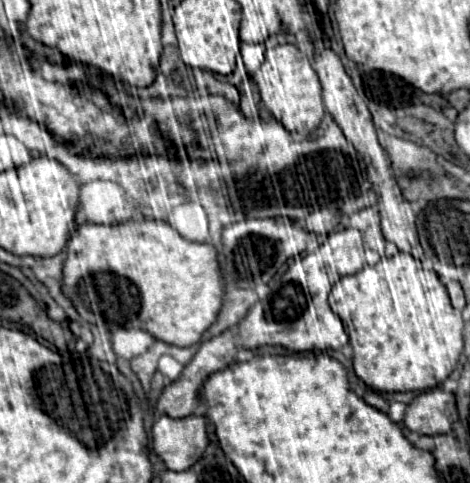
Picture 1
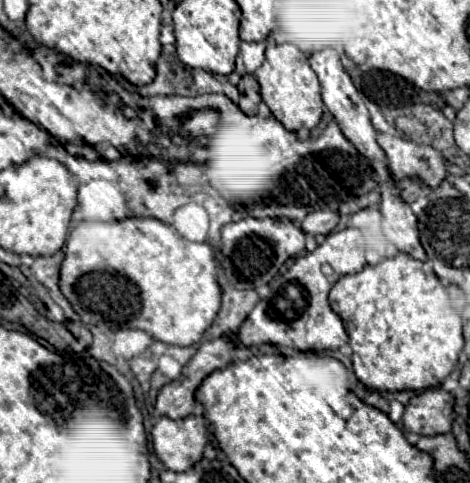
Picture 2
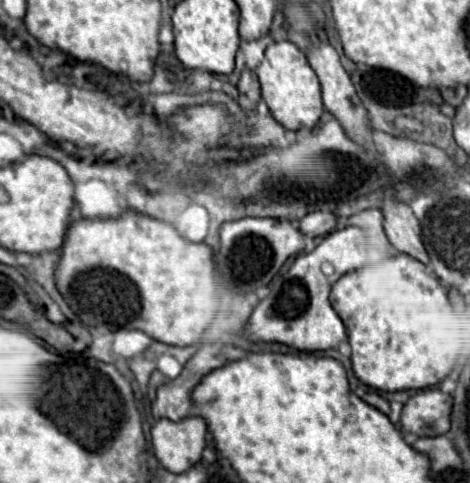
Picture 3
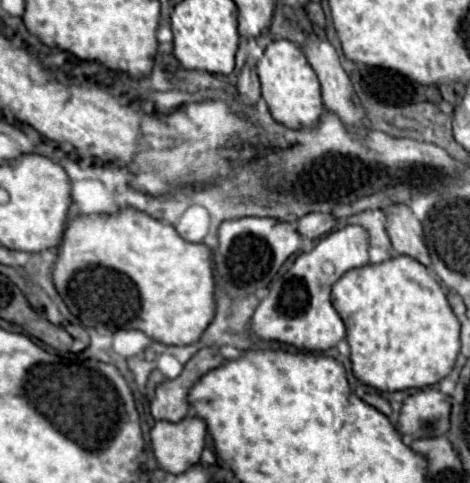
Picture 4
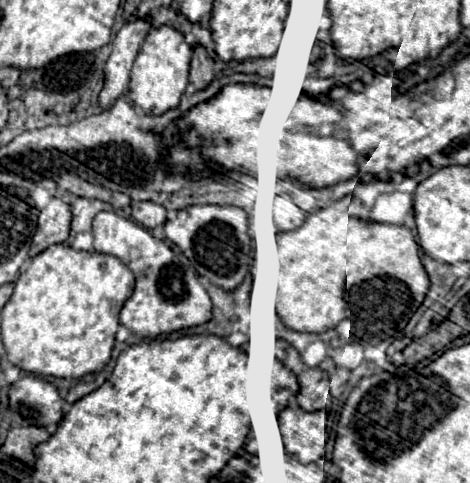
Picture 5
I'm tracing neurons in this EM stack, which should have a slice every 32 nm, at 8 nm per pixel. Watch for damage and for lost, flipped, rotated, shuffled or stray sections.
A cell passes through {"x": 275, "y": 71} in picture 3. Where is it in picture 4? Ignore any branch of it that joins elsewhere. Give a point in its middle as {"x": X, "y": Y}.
{"x": 294, "y": 97}

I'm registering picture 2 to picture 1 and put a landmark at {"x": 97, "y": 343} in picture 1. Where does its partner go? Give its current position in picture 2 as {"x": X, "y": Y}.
{"x": 97, "y": 343}

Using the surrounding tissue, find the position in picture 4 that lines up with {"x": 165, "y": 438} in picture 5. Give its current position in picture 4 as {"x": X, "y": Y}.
{"x": 293, "y": 451}

